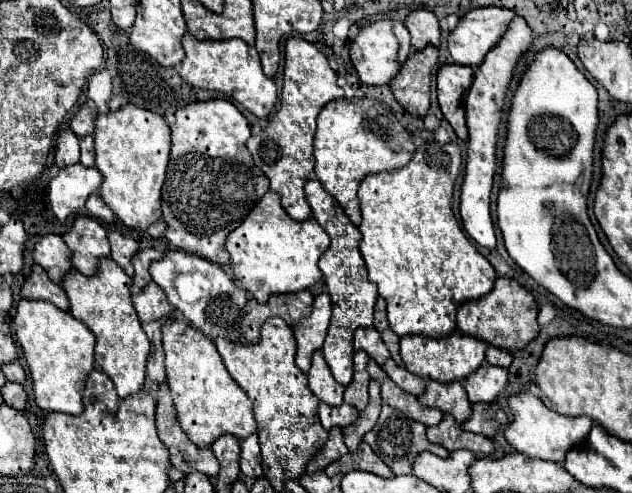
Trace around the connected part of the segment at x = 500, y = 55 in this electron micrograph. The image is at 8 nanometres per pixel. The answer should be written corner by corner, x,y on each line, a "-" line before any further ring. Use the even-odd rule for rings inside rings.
513,17
511,25
507,27
507,33
503,39
499,39
499,45
487,53
483,59
483,65
473,75
469,93
465,97
465,119
469,129
467,139
467,159
465,159
465,177
461,185
461,203
459,203
459,215
463,221
465,231
483,247
495,249
495,227
489,213
489,197
491,197
491,185
493,185
493,173
495,173
495,143
497,143
497,131
501,123
501,105
513,75
513,69
517,65
517,59
527,51
531,45
531,29
525,23
523,17

